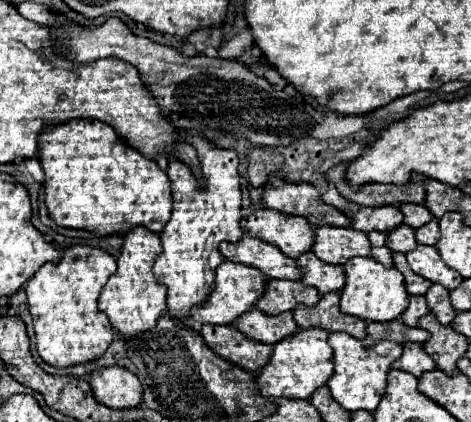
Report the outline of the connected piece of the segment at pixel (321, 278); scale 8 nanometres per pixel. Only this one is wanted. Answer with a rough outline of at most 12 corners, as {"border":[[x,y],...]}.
{"border":[[308,252],[296,260],[302,282],[320,294],[340,292],[344,268],[324,264]]}

